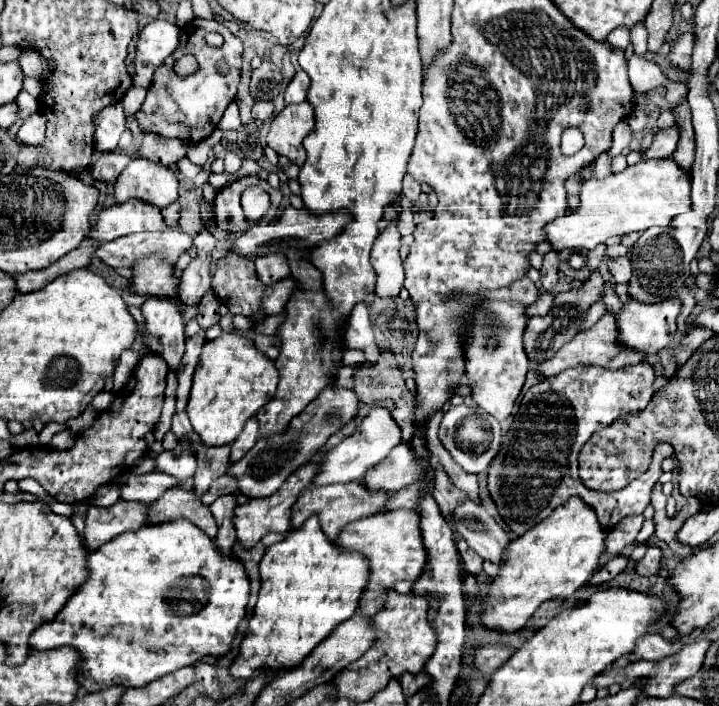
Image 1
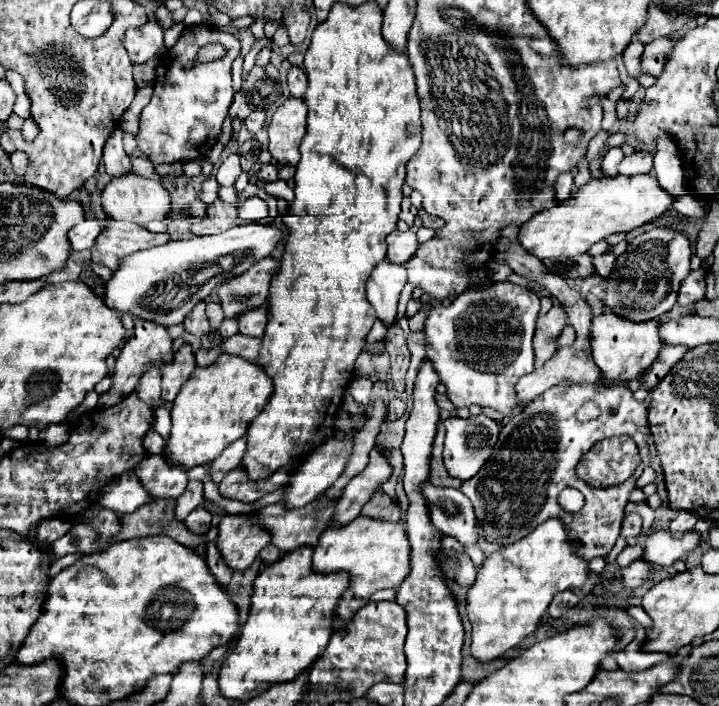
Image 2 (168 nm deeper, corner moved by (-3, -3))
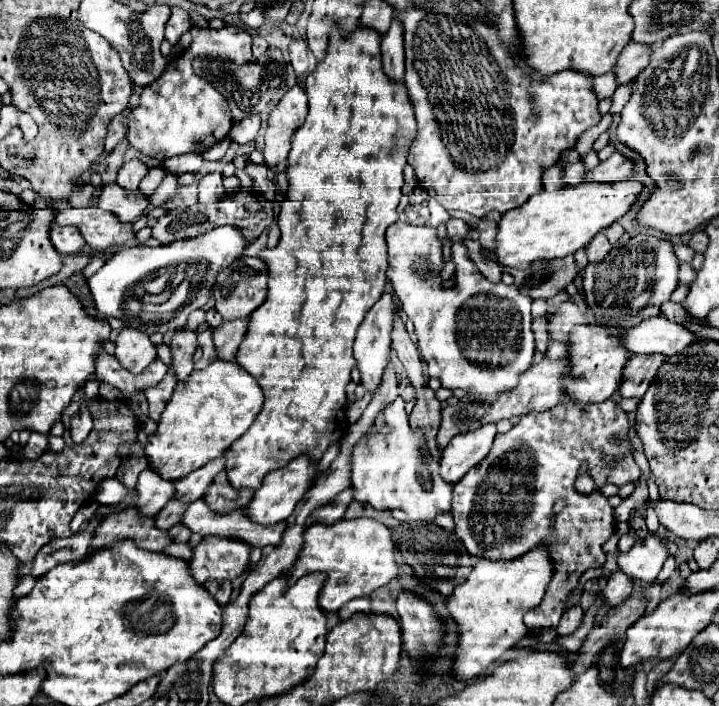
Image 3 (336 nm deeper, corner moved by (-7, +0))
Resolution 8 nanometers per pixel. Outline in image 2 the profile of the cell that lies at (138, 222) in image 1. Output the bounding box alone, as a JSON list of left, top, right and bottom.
[69,219,111,251]

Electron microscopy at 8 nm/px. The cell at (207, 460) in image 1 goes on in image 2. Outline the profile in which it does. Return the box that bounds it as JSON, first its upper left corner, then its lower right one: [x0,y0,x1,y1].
[175,483,203,519]

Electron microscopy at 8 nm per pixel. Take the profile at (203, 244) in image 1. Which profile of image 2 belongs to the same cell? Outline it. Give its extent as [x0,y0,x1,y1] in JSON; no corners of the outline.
[185,301,209,337]

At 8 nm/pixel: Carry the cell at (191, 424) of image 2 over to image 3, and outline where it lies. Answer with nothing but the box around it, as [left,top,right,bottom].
[145,360,263,480]

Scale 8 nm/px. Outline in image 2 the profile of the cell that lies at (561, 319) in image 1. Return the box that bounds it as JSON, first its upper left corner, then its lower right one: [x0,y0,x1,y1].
[533,305,567,367]

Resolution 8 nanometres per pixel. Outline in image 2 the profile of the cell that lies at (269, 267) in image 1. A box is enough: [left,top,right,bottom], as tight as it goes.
[217,257,279,317]

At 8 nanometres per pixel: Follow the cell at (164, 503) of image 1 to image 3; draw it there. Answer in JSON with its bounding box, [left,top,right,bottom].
[91,508,171,552]

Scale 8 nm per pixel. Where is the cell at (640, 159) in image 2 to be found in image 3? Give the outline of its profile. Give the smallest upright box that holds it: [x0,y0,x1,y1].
[583,152,633,182]

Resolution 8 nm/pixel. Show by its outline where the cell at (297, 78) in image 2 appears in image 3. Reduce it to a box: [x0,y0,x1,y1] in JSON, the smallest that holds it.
[289,40,307,74]

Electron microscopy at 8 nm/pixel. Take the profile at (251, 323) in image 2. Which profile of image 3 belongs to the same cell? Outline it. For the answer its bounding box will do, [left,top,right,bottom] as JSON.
[213,320,247,362]

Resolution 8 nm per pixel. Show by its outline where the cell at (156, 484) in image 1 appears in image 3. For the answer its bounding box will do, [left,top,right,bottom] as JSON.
[95,478,127,506]

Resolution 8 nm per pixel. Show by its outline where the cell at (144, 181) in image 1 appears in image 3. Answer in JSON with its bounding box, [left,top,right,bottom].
[97,184,149,224]

